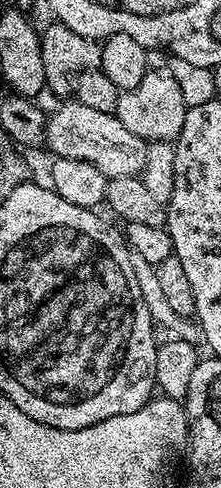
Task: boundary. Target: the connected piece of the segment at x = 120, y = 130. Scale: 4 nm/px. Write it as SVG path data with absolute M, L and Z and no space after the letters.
M75 99L66 100L57 109L57 114L49 117L49 126L45 132L45 145L53 152L54 158L83 159L99 171L105 178L140 177L147 163L149 145L139 135L131 135L123 123L111 113L94 111L92 107L83 107Z

